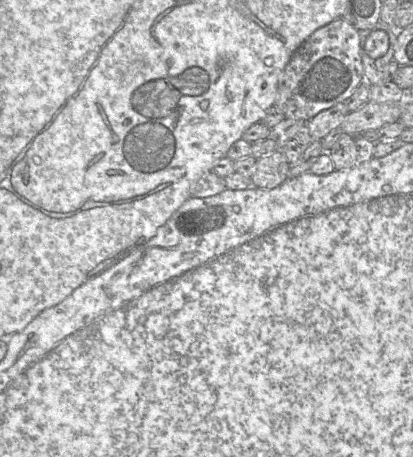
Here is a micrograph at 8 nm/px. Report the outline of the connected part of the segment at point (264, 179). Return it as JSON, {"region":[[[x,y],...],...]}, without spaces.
{"region":[[[275,151],[257,160],[251,186],[258,189],[273,189],[289,178],[289,164],[280,151]]]}

